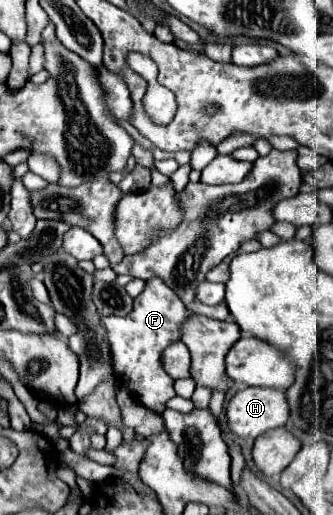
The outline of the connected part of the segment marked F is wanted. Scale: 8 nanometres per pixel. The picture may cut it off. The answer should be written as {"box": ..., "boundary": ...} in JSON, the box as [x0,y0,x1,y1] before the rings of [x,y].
{"box":[101,277,191,413],"boundary":[[[155,277],[145,283],[145,289],[133,299],[133,311],[119,317],[109,315],[101,317],[103,329],[107,329],[107,343],[111,345],[113,371],[117,381],[123,385],[143,407],[163,413],[165,403],[175,397],[174,380],[165,372],[161,365],[161,353],[173,341],[181,337],[181,323],[191,313],[179,301],[179,297],[163,283],[161,277]]]}

